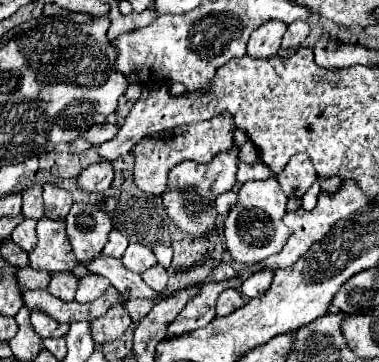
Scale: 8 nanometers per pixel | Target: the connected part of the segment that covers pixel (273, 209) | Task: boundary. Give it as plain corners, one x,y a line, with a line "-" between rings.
267,178
261,182
245,182
237,194
239,200
231,208
223,224
225,246
235,262
251,266
271,254
277,254
285,246
285,240
289,238
289,228
285,228
281,218
285,214
287,196
281,192
281,186
275,178

